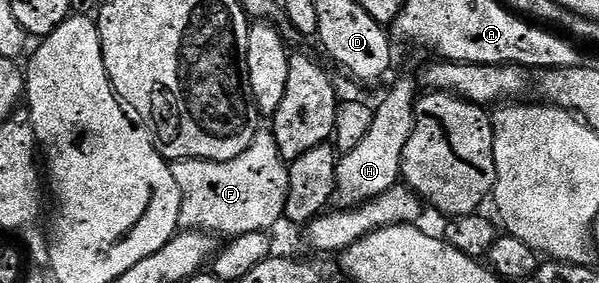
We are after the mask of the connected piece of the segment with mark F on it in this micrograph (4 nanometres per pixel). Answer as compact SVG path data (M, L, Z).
M261 128L256 131L253 140L250 142L250 147L241 154L241 156L235 158L232 161L225 162L209 162L203 159L178 159L173 165L172 170L174 172L174 180L177 182L178 191L181 192L181 212L179 213L179 224L182 229L190 230L202 230L204 233L210 233L217 236L219 234L225 234L227 238L232 238L237 235L243 235L245 232L261 231L266 233L270 231L279 220L284 219L287 209L288 198L288 172L290 167L285 161L283 154L280 152L279 146L277 146L275 134L267 128Z

